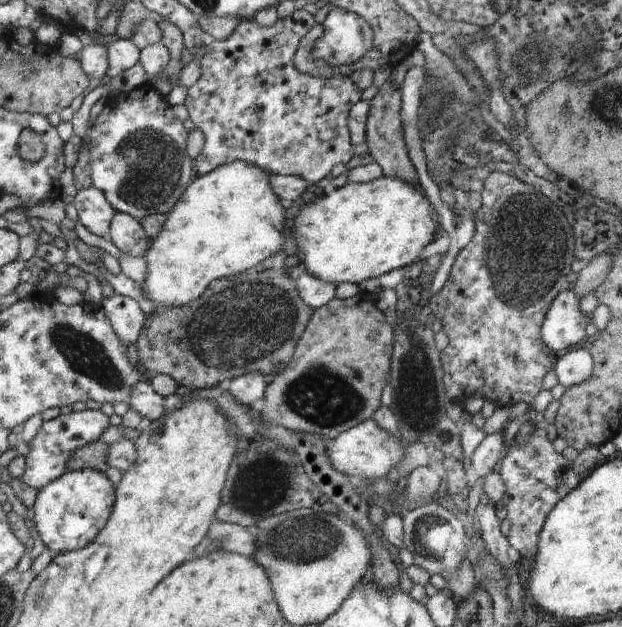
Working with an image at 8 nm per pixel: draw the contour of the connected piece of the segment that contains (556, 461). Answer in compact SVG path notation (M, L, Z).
M544 425L538 426L523 445L516 444L516 436L504 456L500 475L506 486L501 506L508 509L510 532L508 543L514 546L520 556L529 562L535 560L538 551L539 533L543 528L547 514L567 493L570 493L582 481L561 453L553 449L553 443L547 437Z

